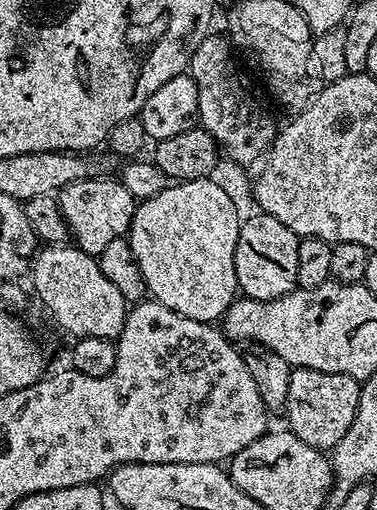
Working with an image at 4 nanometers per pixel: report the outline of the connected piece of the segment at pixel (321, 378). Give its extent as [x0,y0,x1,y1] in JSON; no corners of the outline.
[283,367,361,453]

